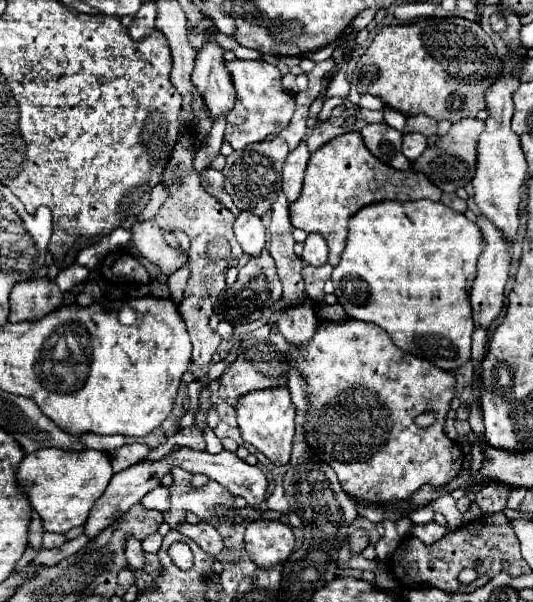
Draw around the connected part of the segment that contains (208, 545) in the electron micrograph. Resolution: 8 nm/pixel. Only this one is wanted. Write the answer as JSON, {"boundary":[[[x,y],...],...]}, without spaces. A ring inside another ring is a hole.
{"boundary":[[[184,523],[178,527],[178,531],[188,535],[192,541],[196,541],[210,555],[218,555],[222,551],[222,539],[218,535],[218,529],[210,523],[200,523],[200,525]]]}

